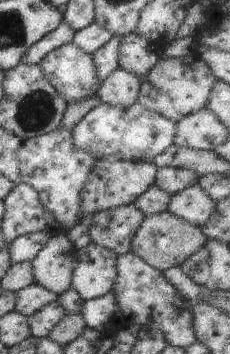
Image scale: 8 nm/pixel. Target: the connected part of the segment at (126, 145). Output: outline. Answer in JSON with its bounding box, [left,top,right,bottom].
[72,102,177,161]

